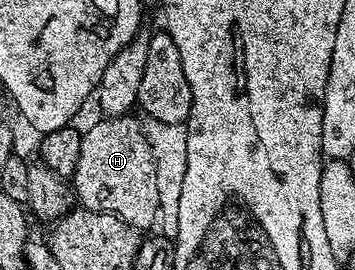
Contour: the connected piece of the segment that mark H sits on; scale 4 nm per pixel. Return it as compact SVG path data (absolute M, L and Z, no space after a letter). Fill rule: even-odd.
M133 115L105 117L81 134L78 166L71 178L76 200L96 213L110 213L138 231L159 221L159 190L155 184L157 164L151 143L141 130L141 121Z

